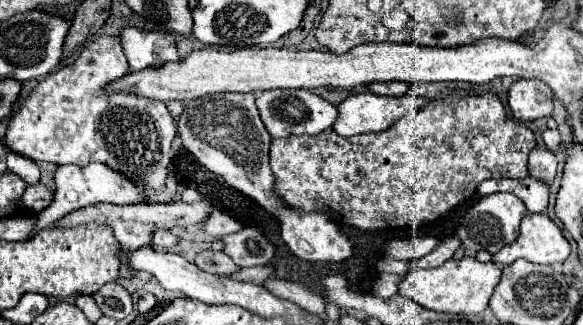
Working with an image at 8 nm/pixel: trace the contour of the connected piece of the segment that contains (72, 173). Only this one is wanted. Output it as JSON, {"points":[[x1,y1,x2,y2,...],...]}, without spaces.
{"points":[[93,162,91,166,57,166,55,174,55,196,53,202,42,210,37,217,37,228,39,231,50,226,51,222,59,220,61,216,85,208,89,204,101,204,101,202,109,202,109,204,139,204,145,200,143,192,129,182,127,178,123,178,123,174,111,170,109,166,103,166,99,162]]}

